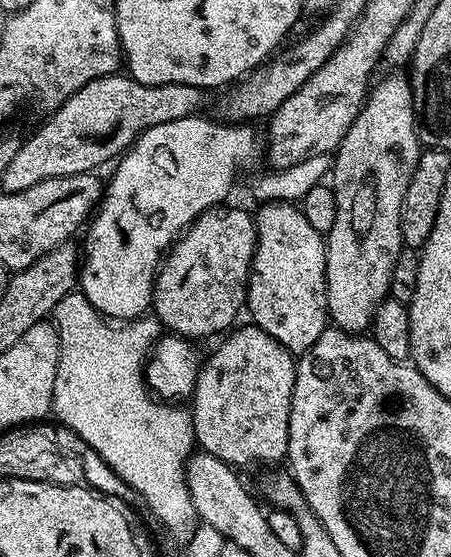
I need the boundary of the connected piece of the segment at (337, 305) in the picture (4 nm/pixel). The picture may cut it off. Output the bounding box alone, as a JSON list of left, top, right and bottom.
[325,72,421,334]

